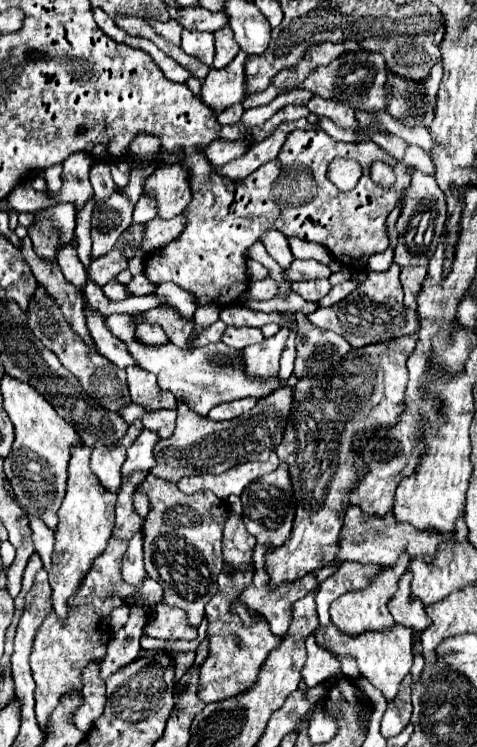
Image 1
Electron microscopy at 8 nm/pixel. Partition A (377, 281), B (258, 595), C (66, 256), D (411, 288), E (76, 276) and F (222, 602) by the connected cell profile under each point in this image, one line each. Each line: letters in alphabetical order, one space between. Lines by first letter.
A
B
C E
D
F

